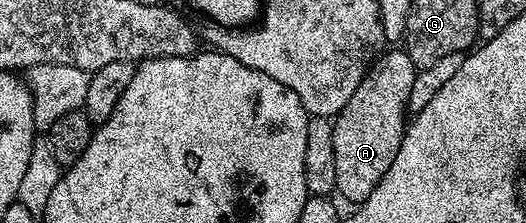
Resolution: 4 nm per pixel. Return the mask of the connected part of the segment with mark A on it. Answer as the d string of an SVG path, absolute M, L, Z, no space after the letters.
M387 49L375 58L364 80L360 80L360 88L352 92L352 100L348 100L333 119L332 148L336 148L337 193L343 194L353 204L368 200L368 196L376 192L376 184L384 180L384 172L392 168L392 160L406 134L407 106L415 73L416 68L405 49Z

